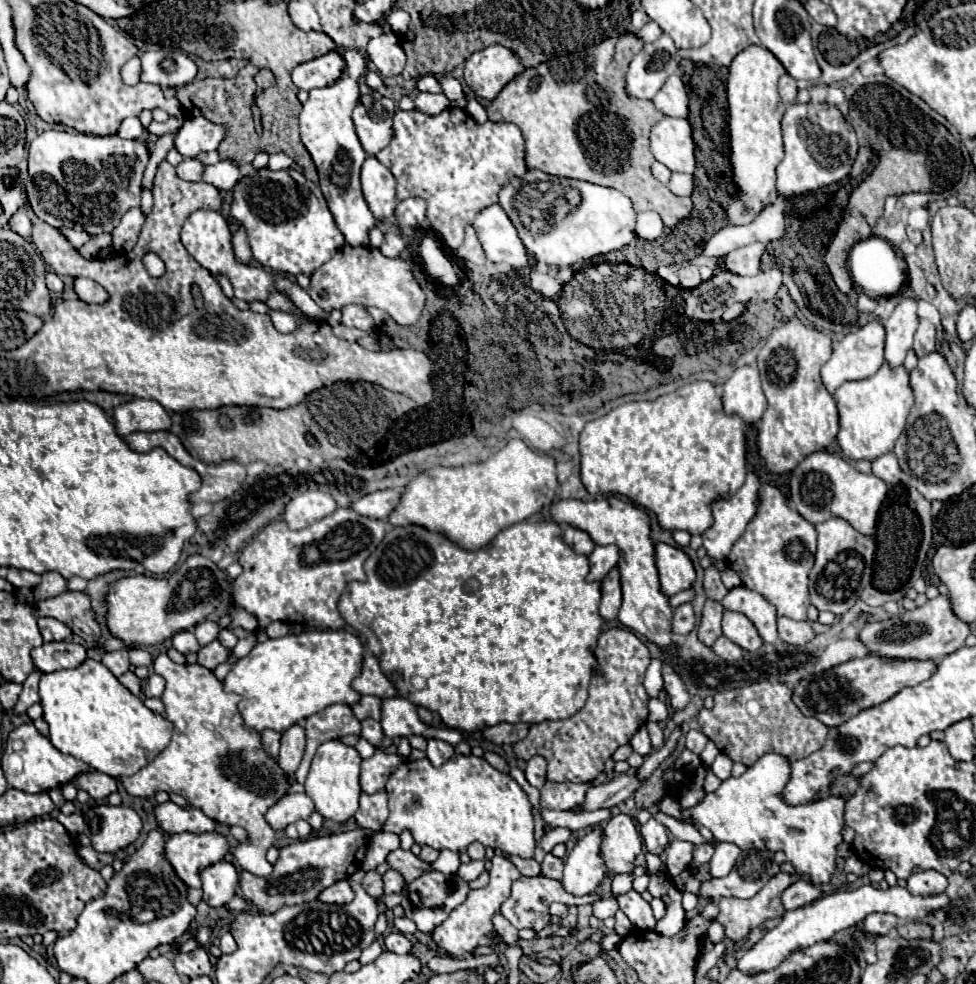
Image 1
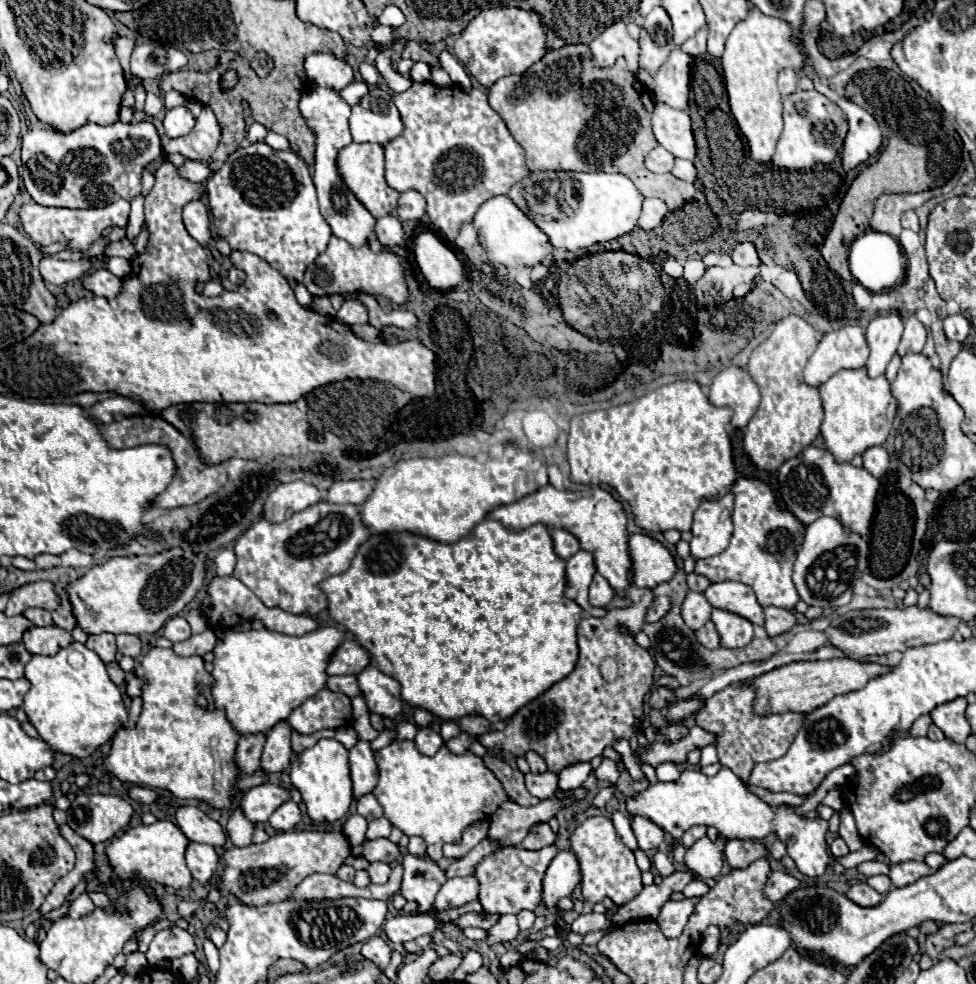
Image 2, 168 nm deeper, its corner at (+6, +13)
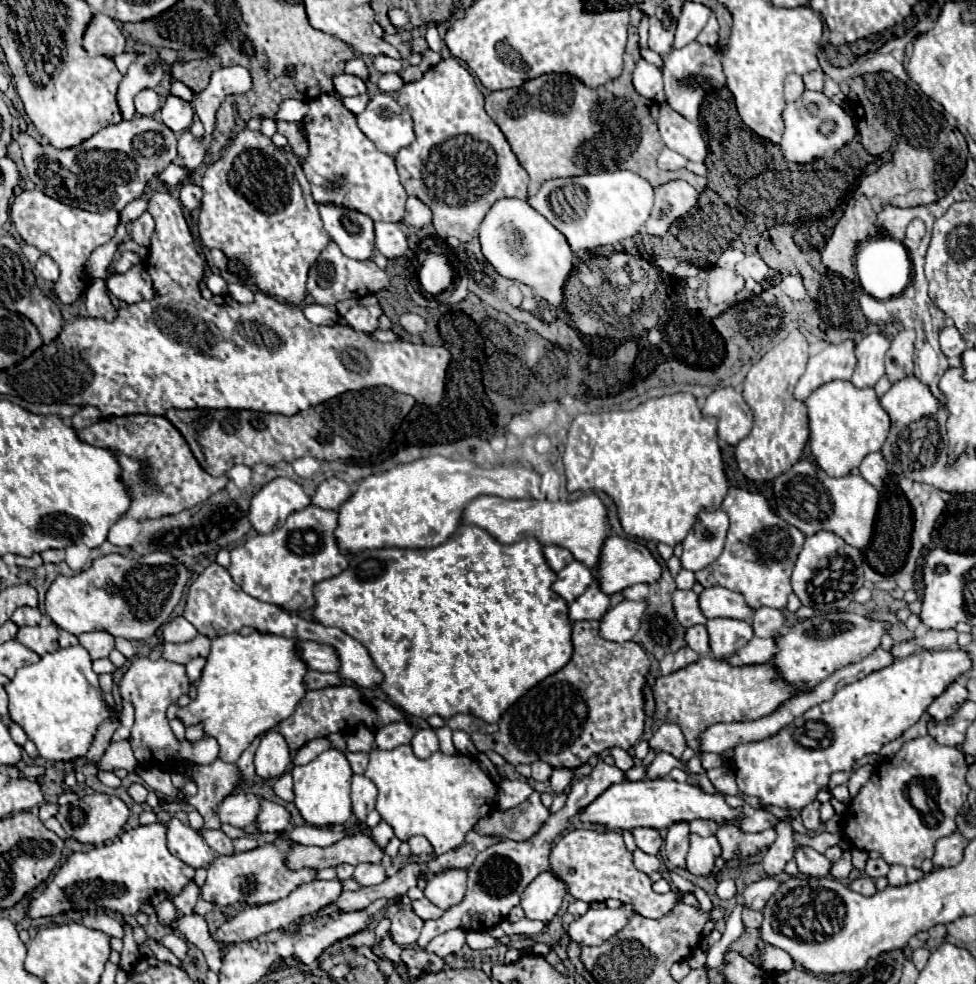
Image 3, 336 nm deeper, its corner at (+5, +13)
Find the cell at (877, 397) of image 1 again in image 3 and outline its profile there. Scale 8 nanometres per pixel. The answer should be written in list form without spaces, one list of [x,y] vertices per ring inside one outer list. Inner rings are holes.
[[[831,381],[815,389],[805,401],[809,415],[809,447],[817,465],[831,477],[849,475],[865,455],[879,451],[887,439],[891,421],[881,409],[875,391],[857,389],[849,381]]]

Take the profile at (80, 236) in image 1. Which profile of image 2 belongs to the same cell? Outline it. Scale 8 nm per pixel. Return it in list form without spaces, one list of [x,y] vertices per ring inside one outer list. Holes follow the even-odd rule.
[[[118,199],[116,203],[102,209],[56,209],[38,205],[34,201],[30,201],[20,209],[24,231],[36,245],[50,245],[54,241],[62,241],[70,249],[88,249],[96,239],[102,237],[106,229],[126,227],[128,215],[130,215],[130,203],[124,199]]]

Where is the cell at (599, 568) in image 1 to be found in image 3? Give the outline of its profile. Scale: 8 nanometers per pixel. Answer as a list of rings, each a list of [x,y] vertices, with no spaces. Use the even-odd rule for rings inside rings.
[[[573,561],[565,569],[557,573],[557,581],[553,583],[553,591],[561,595],[567,603],[573,603],[575,597],[581,595],[581,579],[593,579],[593,571],[583,563]]]

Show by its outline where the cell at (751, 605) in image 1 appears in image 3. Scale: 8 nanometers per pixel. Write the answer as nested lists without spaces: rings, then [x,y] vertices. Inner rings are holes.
[[[723,587],[703,589],[699,595],[699,607],[707,619],[713,617],[731,617],[731,619],[749,619],[753,611],[745,605],[745,599]]]

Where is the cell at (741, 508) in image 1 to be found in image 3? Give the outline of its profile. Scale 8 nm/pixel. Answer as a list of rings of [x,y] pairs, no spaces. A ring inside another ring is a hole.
[[[701,511],[693,525],[693,535],[687,535],[683,541],[681,567],[695,573],[711,565],[723,551],[727,529],[729,517],[725,511]]]

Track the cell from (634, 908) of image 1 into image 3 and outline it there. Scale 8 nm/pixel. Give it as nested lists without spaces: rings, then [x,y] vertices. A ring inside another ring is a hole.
[[[575,829],[563,835],[555,847],[551,849],[549,855],[549,871],[565,883],[567,893],[573,899],[581,899],[587,903],[593,901],[607,901],[607,899],[619,899],[623,903],[631,903],[635,911],[643,917],[659,919],[667,915],[675,901],[677,895],[673,891],[665,895],[657,895],[651,889],[651,879],[637,871],[633,865],[633,855],[625,849],[623,837],[617,831],[607,831],[607,829]]]

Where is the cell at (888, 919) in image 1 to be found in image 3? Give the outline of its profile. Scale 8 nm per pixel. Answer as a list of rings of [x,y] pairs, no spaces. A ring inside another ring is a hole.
[[[861,877],[861,879],[855,879],[849,887],[851,887],[853,891],[861,893],[861,895],[873,895],[873,893],[877,893],[875,883],[873,883],[873,879],[871,879],[871,877]]]

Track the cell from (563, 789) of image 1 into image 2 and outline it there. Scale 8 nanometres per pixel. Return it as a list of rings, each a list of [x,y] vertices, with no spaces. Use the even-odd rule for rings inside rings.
[[[552,771],[546,773],[528,773],[526,775],[526,789],[538,797],[538,799],[548,799],[550,795],[554,795],[558,791],[558,775]]]

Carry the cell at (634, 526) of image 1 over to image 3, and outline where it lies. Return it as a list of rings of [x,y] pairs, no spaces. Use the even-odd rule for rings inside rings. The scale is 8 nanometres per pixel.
[[[587,493],[573,503],[551,503],[551,501],[535,501],[535,499],[503,499],[495,495],[479,495],[471,503],[465,505],[461,521],[467,525],[477,525],[485,529],[499,543],[509,545],[517,543],[523,537],[535,537],[541,545],[559,545],[569,549],[577,561],[587,565],[589,569],[597,567],[601,545],[609,535],[607,525],[607,509],[603,501],[595,493]]]

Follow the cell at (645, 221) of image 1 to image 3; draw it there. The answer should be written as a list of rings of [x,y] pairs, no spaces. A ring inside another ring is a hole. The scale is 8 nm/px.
[[[669,181],[655,189],[655,205],[645,227],[649,235],[663,237],[673,221],[687,215],[699,201],[699,191],[687,181]]]

